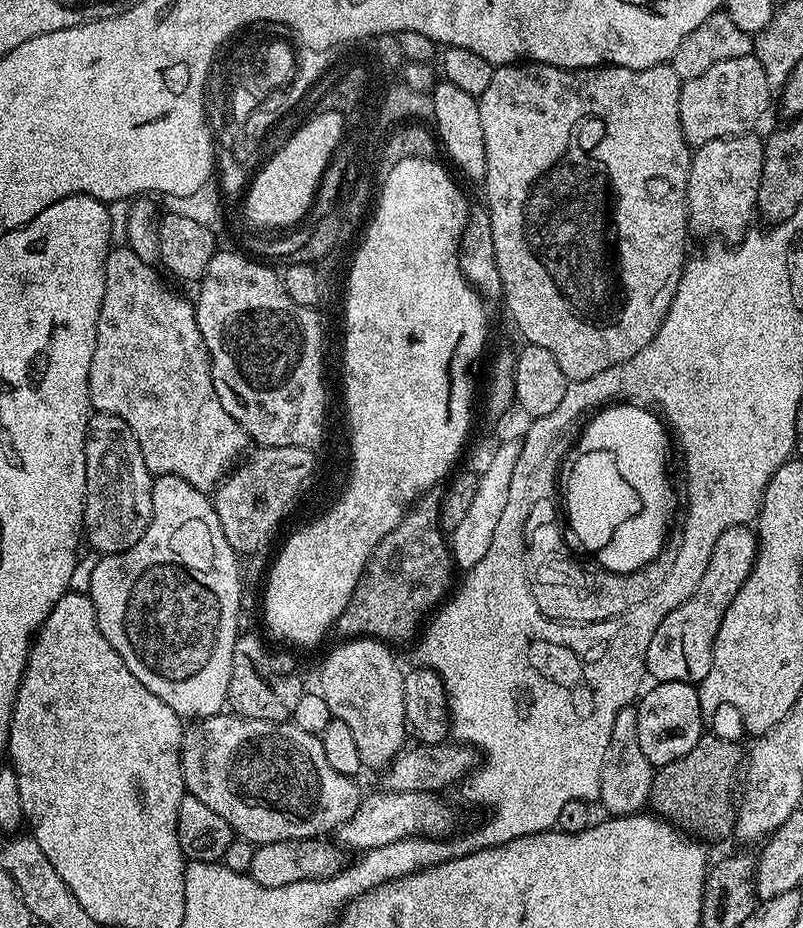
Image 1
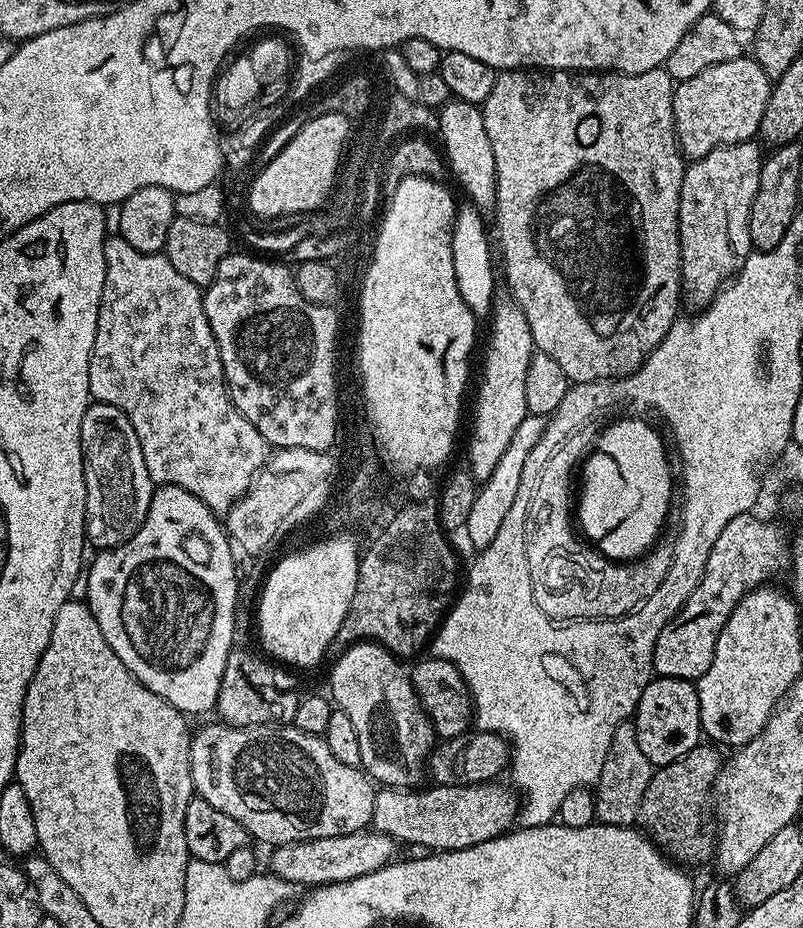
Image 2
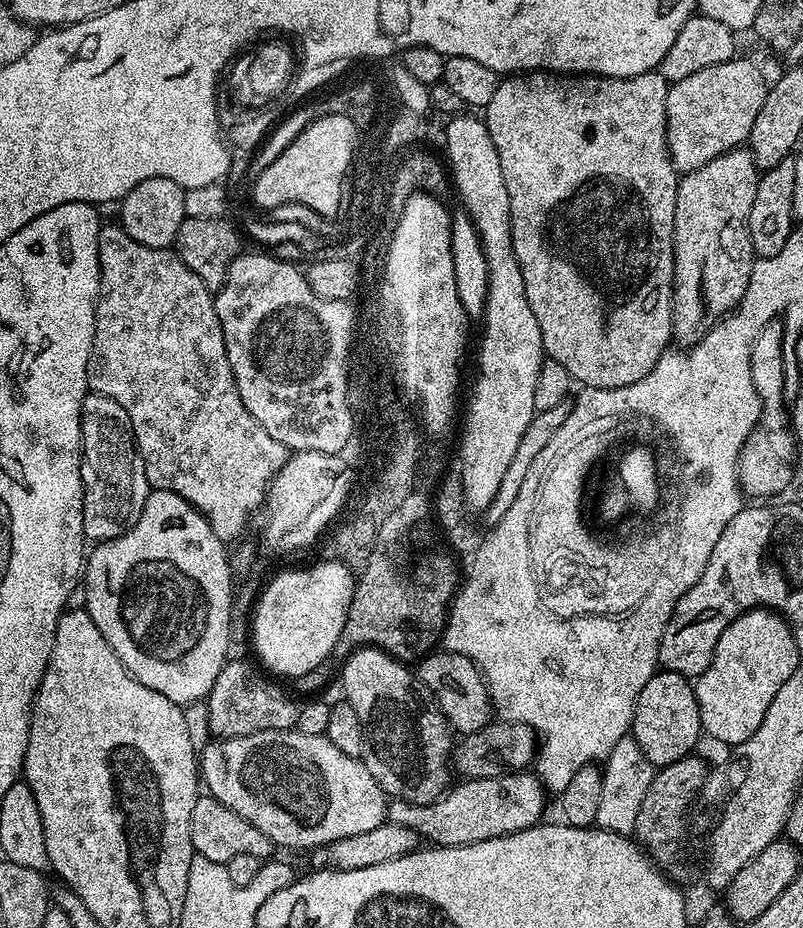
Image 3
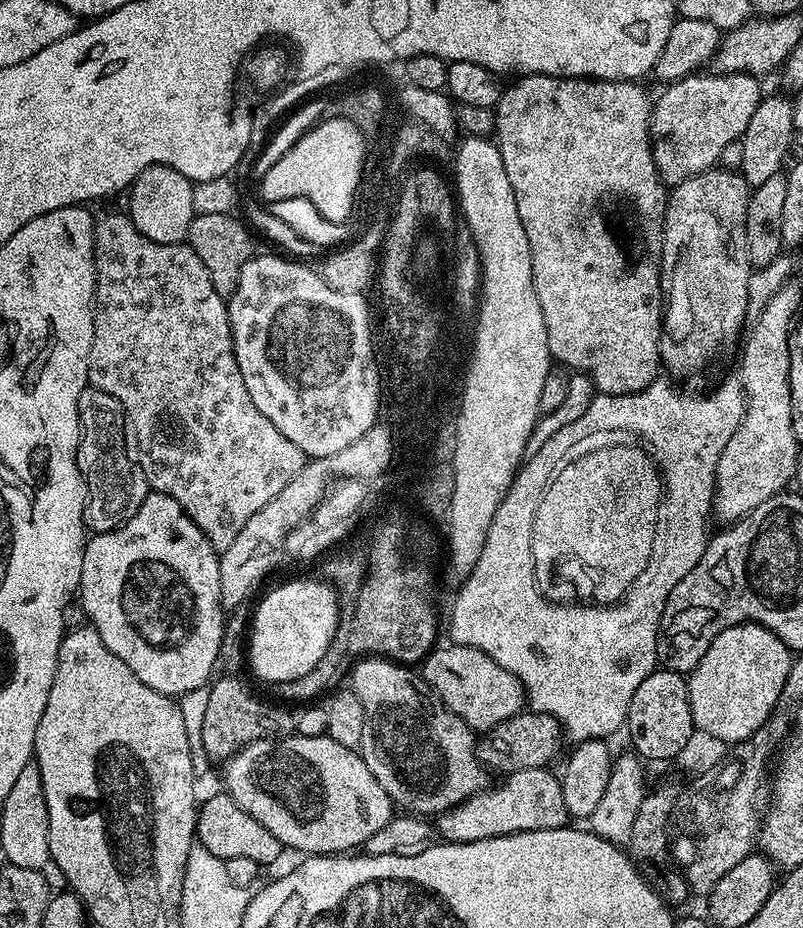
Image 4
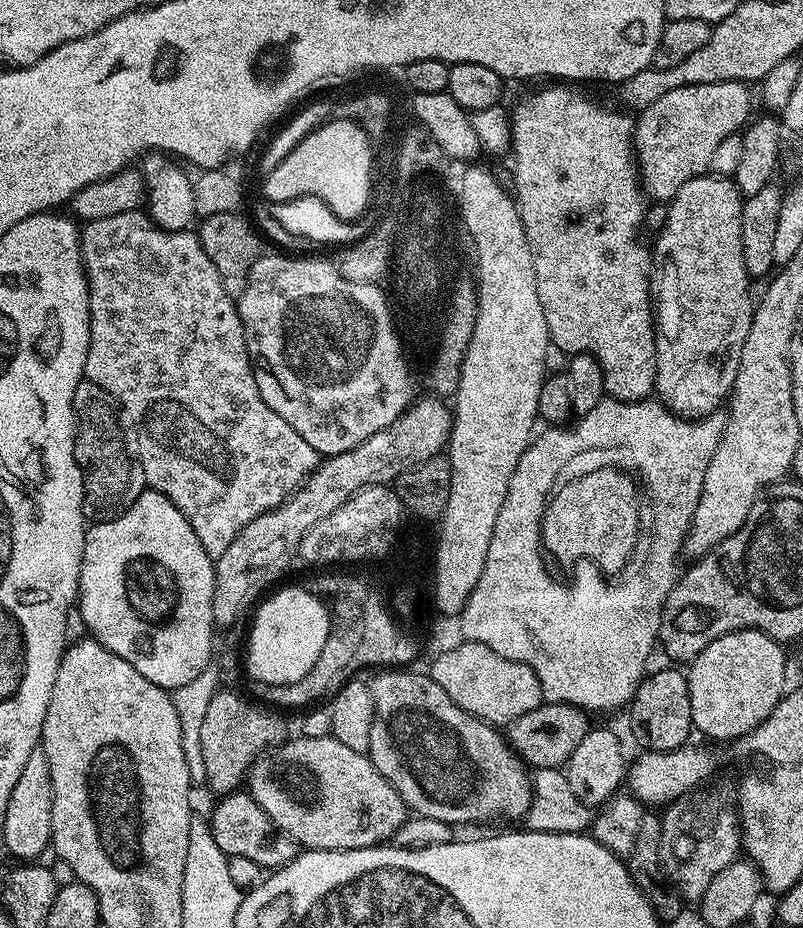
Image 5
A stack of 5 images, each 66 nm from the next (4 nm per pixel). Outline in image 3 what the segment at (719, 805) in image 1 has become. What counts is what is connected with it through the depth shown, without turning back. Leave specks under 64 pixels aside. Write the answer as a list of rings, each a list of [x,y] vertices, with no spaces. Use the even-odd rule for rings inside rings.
[[[696,754],[663,765],[650,782],[650,790],[646,790],[646,798],[642,798],[642,806],[634,822],[636,843],[648,853],[648,859],[677,886],[685,886],[696,876],[692,852],[684,848],[684,819],[688,816],[688,807],[691,804],[693,807],[709,771],[709,765],[704,765]]]

